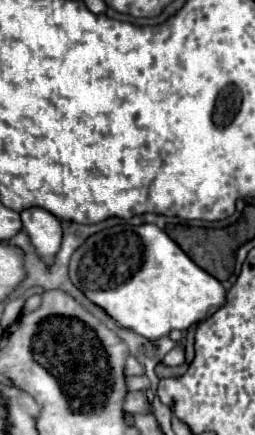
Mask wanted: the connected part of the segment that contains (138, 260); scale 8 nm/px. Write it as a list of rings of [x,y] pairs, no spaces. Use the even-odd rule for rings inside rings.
[[[116,225],[90,235],[70,259],[70,281],[92,303],[102,307],[120,327],[132,329],[146,339],[166,337],[172,329],[188,329],[198,321],[208,319],[226,301],[226,291],[218,279],[200,269],[160,227],[144,225]]]

